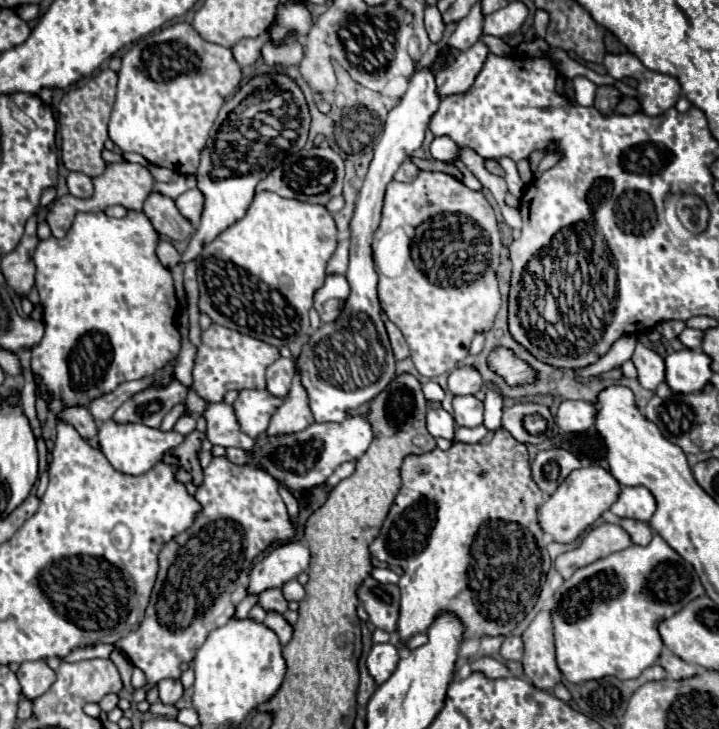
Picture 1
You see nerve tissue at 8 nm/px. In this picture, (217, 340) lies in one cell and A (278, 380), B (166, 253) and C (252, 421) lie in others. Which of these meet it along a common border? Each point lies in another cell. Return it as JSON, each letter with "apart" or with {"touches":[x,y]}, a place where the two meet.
{"A":{"touches":[266,370]},"B":"apart","C":{"touches":[252,388]}}

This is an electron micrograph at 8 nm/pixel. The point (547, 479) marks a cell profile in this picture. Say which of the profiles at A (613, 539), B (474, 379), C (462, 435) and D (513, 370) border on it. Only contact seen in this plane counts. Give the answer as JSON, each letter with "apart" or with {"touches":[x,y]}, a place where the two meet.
{"A":"apart","B":"apart","C":"apart","D":"apart"}

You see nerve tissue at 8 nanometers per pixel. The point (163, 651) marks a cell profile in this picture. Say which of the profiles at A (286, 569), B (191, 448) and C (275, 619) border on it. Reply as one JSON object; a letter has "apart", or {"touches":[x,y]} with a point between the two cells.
{"A":{"touches":[259,558]},"B":{"touches":[202,478]},"C":"apart"}

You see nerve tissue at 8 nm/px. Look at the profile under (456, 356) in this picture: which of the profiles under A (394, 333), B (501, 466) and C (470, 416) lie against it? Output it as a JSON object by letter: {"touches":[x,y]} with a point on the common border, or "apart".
{"A":{"touches":[401,334]},"B":"apart","C":"apart"}

